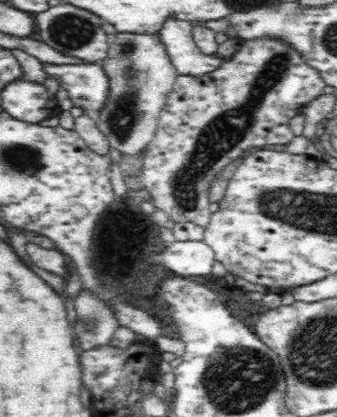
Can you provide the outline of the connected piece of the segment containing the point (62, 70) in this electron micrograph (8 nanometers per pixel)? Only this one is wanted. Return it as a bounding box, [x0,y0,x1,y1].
[43,62,109,117]

